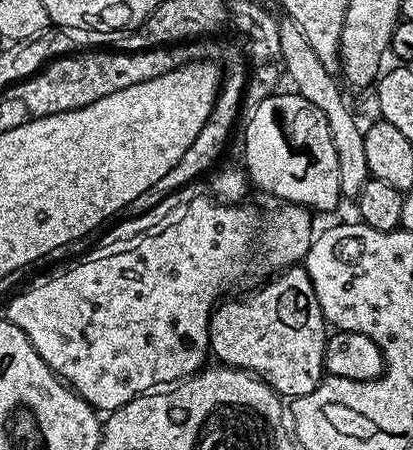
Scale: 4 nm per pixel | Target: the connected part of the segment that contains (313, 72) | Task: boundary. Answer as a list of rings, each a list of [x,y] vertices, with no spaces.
[[[283,16],[279,22],[280,61],[287,78],[294,83],[295,92],[312,102],[328,119],[328,127],[332,134],[332,143],[336,148],[337,160],[340,164],[340,187],[343,198],[357,200],[360,191],[370,178],[367,169],[367,158],[364,156],[364,133],[355,117],[344,103],[344,97],[332,77],[333,72],[320,61],[316,51],[312,49],[303,30],[296,25],[293,18]]]

